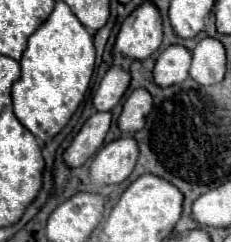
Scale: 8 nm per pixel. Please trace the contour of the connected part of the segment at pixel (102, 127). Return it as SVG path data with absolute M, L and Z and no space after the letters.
M96 111L88 121L82 125L80 133L74 137L72 145L64 151L64 161L70 167L80 167L84 161L96 153L96 149L104 143L104 137L110 129L112 113L110 111Z

